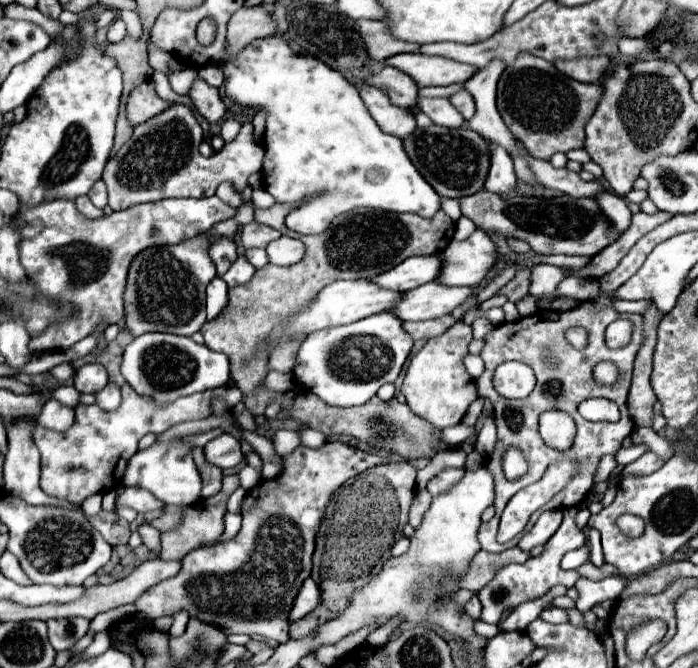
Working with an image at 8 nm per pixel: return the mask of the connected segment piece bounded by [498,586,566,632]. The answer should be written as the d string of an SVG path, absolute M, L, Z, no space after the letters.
M554 586L544 598L530 600L530 602L526 602L526 604L520 604L518 608L514 608L514 612L512 612L506 620L500 620L498 628L500 628L502 632L524 630L532 620L538 618L538 614L544 610L544 606L546 606L552 598L560 596L560 594L566 594L566 588L564 588L564 586Z

